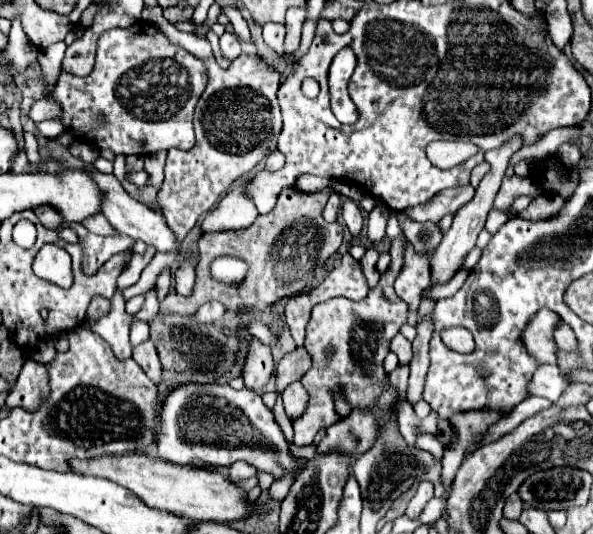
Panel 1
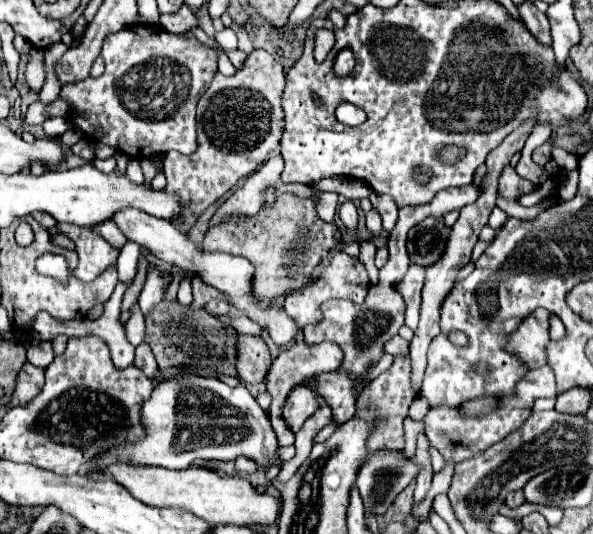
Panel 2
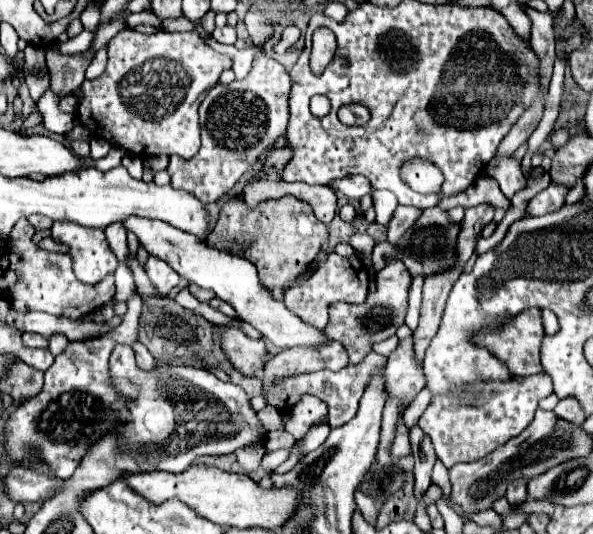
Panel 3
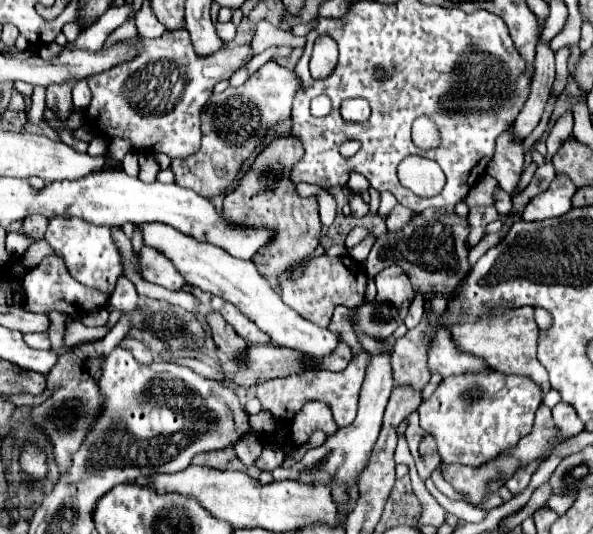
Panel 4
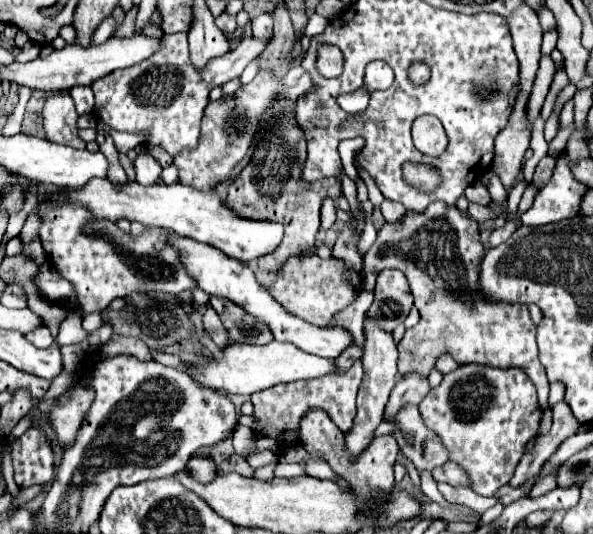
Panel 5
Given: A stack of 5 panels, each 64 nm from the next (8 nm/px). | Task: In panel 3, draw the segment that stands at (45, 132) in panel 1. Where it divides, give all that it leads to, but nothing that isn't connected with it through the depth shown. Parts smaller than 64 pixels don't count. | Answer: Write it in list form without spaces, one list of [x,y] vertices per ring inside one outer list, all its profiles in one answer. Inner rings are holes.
[[[48,90],[40,102],[38,102],[38,110],[44,118],[44,128],[48,132],[56,132],[56,134],[68,134],[76,124],[76,114],[68,114],[64,110],[58,108],[58,96],[52,94],[52,90]]]

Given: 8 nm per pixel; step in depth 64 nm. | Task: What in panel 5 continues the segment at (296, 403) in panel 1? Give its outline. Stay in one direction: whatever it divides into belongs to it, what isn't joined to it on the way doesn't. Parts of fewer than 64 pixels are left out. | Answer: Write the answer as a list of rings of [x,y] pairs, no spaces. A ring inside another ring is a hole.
[[[312,410],[306,414],[306,418],[300,424],[300,440],[302,446],[310,452],[310,454],[318,454],[322,458],[326,458],[326,462],[330,464],[330,468],[344,478],[346,482],[350,482],[358,494],[376,494],[380,492],[380,498],[394,486],[394,462],[396,462],[396,454],[398,454],[398,444],[392,436],[380,436],[374,438],[370,442],[370,446],[358,454],[358,456],[350,456],[344,448],[344,436],[342,432],[332,424],[332,420],[328,418],[326,412],[322,410]]]

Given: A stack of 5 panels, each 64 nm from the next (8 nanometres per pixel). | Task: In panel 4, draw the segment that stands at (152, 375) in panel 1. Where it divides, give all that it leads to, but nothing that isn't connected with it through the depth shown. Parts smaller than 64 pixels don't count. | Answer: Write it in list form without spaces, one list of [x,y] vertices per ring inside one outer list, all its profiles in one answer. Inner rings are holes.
[[[124,338],[122,340],[122,344],[118,344],[120,348],[126,348],[126,350],[130,350],[132,354],[134,354],[134,358],[140,362],[140,364],[152,364],[152,360],[154,360],[154,356],[152,356],[152,352],[140,342],[140,340],[134,340],[134,338]]]

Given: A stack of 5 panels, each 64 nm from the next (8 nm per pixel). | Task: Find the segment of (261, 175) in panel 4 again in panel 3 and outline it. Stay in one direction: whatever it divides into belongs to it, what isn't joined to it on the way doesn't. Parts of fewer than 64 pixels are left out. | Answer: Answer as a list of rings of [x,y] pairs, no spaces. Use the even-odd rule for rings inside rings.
[[[282,146],[282,148],[276,148],[272,150],[266,160],[264,160],[264,170],[266,168],[278,168],[278,172],[282,172],[284,164],[288,164],[288,160],[292,158],[292,152],[288,152],[288,146]],[[234,194],[222,206],[218,224],[208,240],[212,246],[234,252],[238,246],[230,244],[224,236],[256,236],[256,242],[246,250],[244,258],[248,258],[258,268],[258,276],[268,290],[286,290],[306,272],[306,266],[310,266],[310,262],[320,252],[324,240],[328,238],[328,226],[314,216],[308,202],[302,202],[292,194],[286,194],[278,200],[260,202],[256,208],[248,208],[242,202],[242,194]]]

